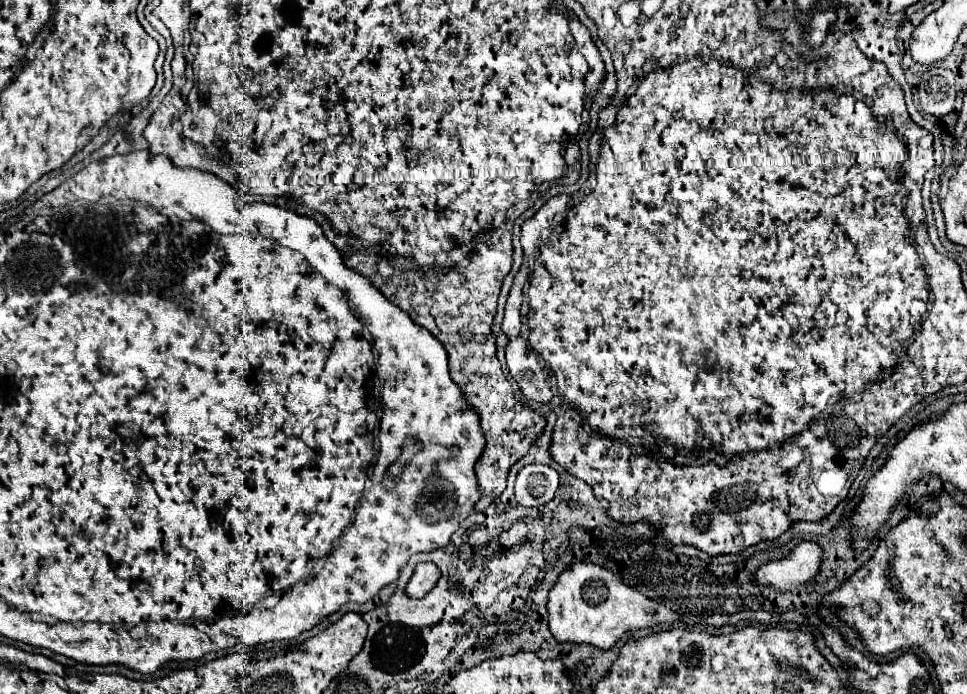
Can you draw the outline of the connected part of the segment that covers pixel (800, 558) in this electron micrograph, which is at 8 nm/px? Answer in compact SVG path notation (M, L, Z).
M801 541L789 555L761 565L751 581L777 591L791 591L797 585L813 581L821 571L821 561L823 547L813 541Z

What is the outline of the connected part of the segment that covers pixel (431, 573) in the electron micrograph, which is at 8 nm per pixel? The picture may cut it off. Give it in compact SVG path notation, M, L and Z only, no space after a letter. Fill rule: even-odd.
M419 563L413 571L413 577L411 581L407 583L407 595L409 597L425 597L439 581L441 577L441 571L435 563Z

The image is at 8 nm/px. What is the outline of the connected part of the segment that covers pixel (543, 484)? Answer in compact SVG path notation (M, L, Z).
M525 465L515 481L515 499L525 507L539 507L553 499L559 473L549 465Z

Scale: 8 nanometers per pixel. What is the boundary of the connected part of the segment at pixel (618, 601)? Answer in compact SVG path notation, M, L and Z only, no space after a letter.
M573 561L573 565L559 575L555 587L549 591L547 619L549 629L557 641L589 643L599 649L611 649L627 631L660 623L674 623L682 617L625 585L619 573L593 563Z

